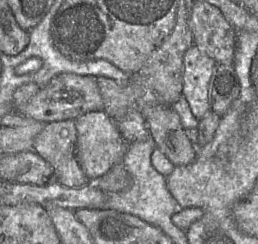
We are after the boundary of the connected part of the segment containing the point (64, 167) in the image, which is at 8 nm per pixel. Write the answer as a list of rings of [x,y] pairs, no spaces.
[[[75,120],[46,124],[36,136],[33,150],[53,167],[57,183],[68,188],[81,188],[90,183],[77,156]]]

